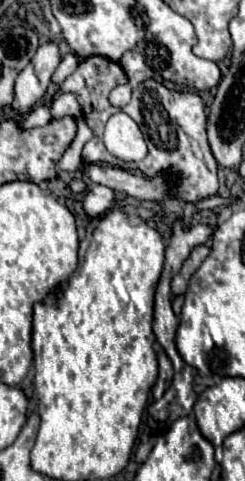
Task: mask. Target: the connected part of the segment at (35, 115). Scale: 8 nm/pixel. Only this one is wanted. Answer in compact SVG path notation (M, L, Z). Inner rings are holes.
M46 103L36 105L32 111L16 119L18 123L20 123L20 127L24 127L24 129L30 129L30 127L44 127L44 125L52 119L52 115L50 115L50 105L46 105Z

